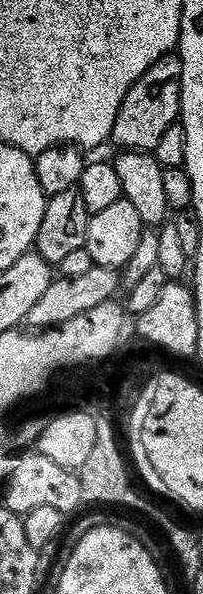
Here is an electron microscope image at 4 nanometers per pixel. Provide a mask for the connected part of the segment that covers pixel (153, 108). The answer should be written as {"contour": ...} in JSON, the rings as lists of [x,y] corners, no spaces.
{"contour":[[[178,56],[162,58],[125,96],[111,138],[127,152],[154,152],[161,136],[180,121],[183,109],[183,61]]]}

